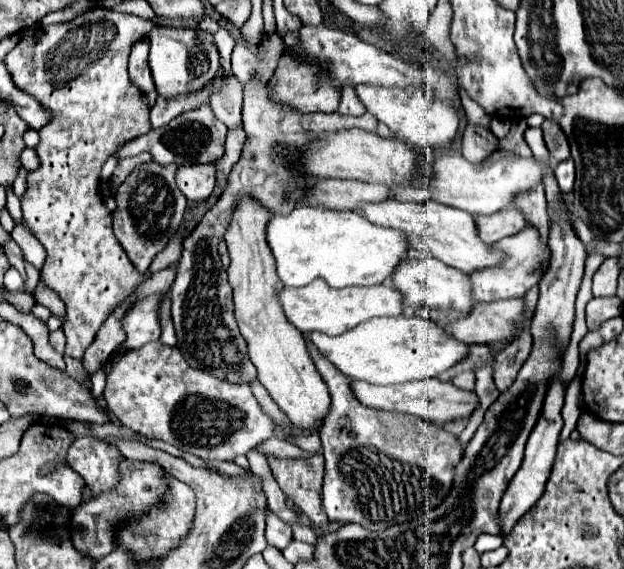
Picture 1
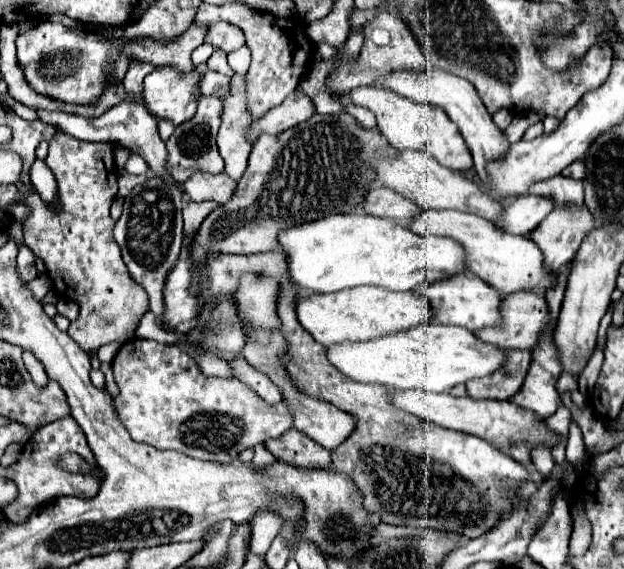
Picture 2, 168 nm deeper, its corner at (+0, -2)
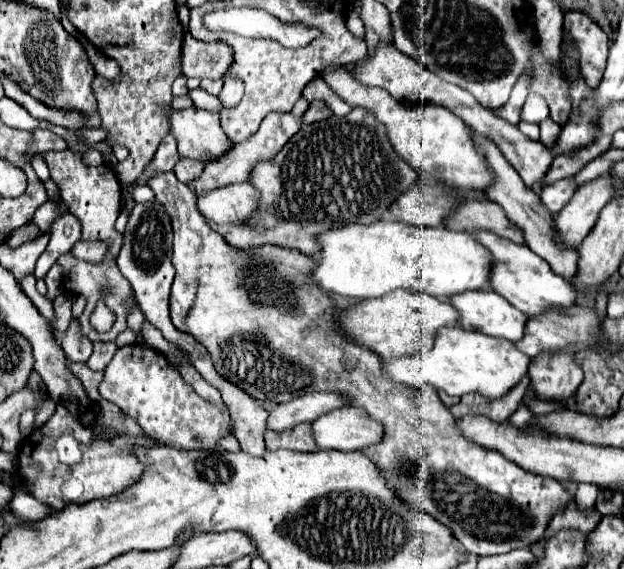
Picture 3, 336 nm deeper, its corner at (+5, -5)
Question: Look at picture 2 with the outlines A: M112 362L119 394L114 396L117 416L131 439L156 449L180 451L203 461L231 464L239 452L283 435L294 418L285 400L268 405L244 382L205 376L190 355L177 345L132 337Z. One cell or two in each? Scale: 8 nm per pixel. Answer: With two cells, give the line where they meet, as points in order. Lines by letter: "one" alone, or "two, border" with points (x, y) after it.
A: one

